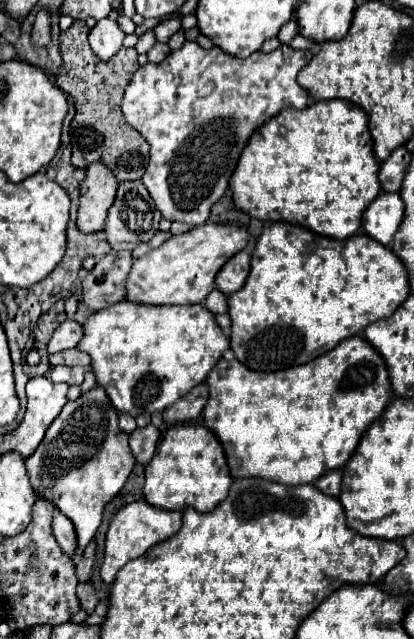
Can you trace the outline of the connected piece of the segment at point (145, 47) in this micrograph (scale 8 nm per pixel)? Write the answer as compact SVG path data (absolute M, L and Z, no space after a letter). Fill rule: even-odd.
M148 30L139 37L135 49L137 53L146 54L157 42L154 30Z

